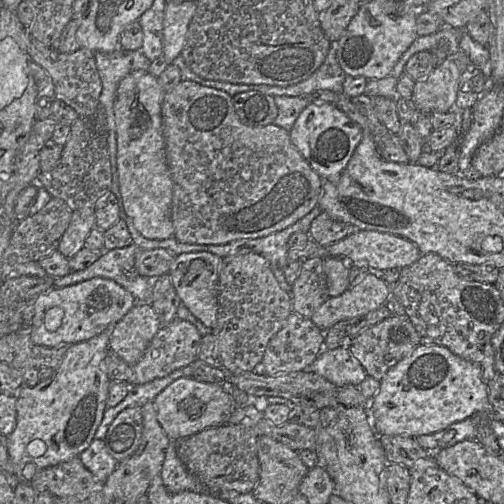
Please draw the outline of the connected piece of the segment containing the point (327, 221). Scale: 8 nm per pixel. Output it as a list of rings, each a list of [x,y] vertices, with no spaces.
[[[322,211],[312,220],[308,235],[319,246],[327,246],[359,231],[362,230],[352,224],[341,222]]]

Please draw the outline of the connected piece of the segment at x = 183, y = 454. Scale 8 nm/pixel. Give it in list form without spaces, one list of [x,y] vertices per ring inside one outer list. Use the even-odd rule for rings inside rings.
[[[225,424],[177,440],[176,450],[187,470],[208,487],[211,495],[227,491],[244,494],[252,492],[259,480],[258,437],[244,425]]]

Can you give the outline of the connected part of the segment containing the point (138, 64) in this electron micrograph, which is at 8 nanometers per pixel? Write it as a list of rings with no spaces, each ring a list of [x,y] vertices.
[[[141,50],[115,51],[112,53],[94,52],[96,67],[99,72],[102,91],[99,98],[99,110],[105,115],[107,127],[107,151],[111,164],[112,183],[116,169],[116,124],[114,101],[120,81],[136,70],[149,70],[151,61]]]

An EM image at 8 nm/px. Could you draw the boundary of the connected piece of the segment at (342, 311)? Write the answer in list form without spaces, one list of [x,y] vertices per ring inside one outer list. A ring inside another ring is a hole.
[[[371,272],[354,287],[337,297],[329,297],[310,320],[322,331],[340,321],[349,321],[385,305],[392,294],[389,286],[377,272]]]

